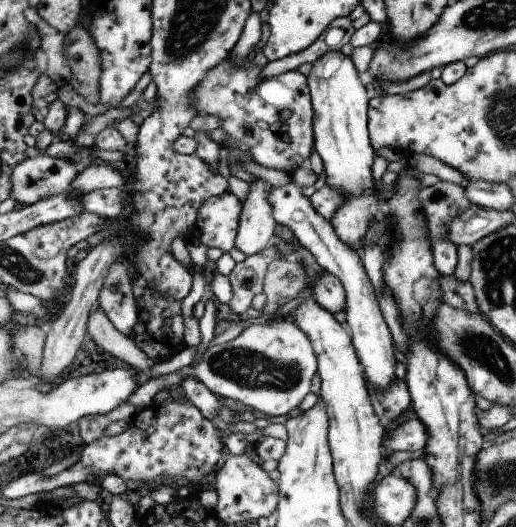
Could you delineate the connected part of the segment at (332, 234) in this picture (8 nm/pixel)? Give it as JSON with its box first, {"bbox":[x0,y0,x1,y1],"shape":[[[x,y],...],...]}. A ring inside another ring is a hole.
{"bbox":[269,180,397,393],"shape":[[[293,180],[281,187],[273,186],[273,191],[269,195],[269,201],[271,201],[273,215],[275,215],[277,223],[291,229],[299,242],[316,258],[320,267],[333,273],[333,275],[337,275],[343,282],[347,292],[345,313],[347,319],[345,319],[344,324],[352,334],[355,351],[358,353],[366,371],[366,380],[369,381],[369,387],[383,393],[395,383],[395,369],[397,369],[396,343],[393,343],[391,328],[384,317],[378,295],[375,294],[375,287],[373,287],[373,283],[371,283],[371,279],[365,271],[365,265],[363,265],[363,259],[361,259],[362,253],[357,253],[347,243],[343,243],[343,240],[337,235],[331,220],[319,215],[313,202],[309,199],[310,197],[307,197],[303,193],[303,189],[299,185],[295,185]]]}

